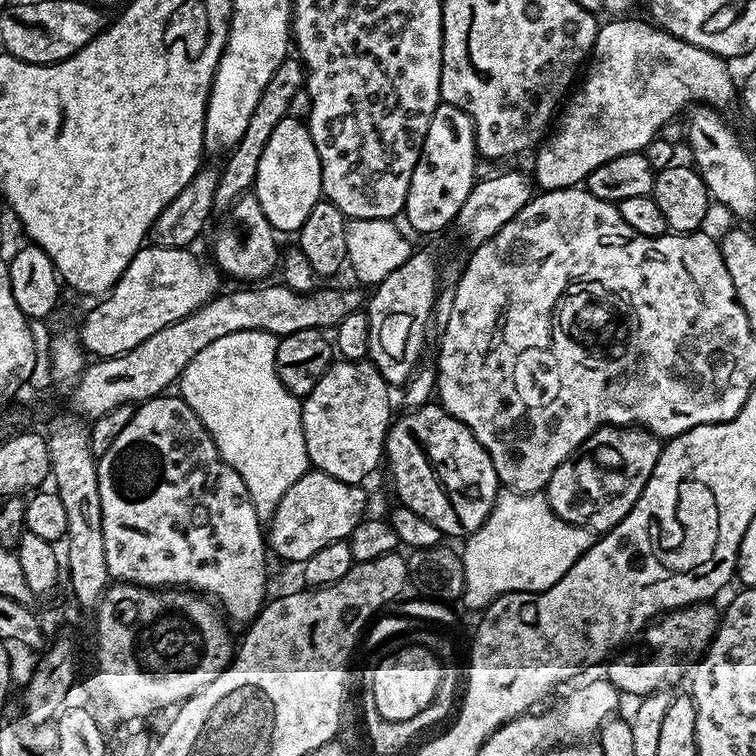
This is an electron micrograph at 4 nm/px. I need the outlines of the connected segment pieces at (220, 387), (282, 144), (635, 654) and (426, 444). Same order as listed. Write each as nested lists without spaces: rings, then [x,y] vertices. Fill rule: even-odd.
[[[272,332],[226,334],[226,338],[218,338],[210,342],[210,346],[198,350],[178,381],[179,395],[194,410],[194,414],[198,414],[223,460],[235,470],[238,478],[242,478],[261,522],[272,519],[278,502],[282,502],[282,494],[286,494],[286,490],[290,490],[302,474],[310,471],[302,430],[301,401],[288,392],[275,370],[277,341]]]
[[[287,115],[282,122],[278,122],[278,126],[274,126],[274,134],[270,134],[262,162],[258,162],[254,188],[262,202],[262,214],[266,214],[277,233],[299,233],[310,210],[322,199],[322,170],[318,150],[303,119]]]
[[[712,602],[687,604],[686,607],[669,612],[649,624],[644,629],[642,639],[639,641],[641,644],[637,648],[630,649],[631,647],[629,647],[627,650],[621,651],[607,665],[607,668],[609,667],[608,672],[606,672],[607,680],[621,694],[628,695],[629,692],[630,695],[636,696],[635,698],[643,698],[649,696],[651,692],[661,691],[668,678],[675,674],[676,667],[679,666],[684,652],[700,654],[711,644],[712,637],[715,636],[717,628],[720,627],[721,618],[721,613],[718,608],[716,612],[714,605],[715,603]]]
[[[429,402],[403,414],[405,416],[397,415],[391,421],[388,437],[384,440],[386,468],[388,464],[392,484],[400,495],[399,503],[414,510],[414,514],[422,514],[426,522],[434,522],[434,526],[438,526],[438,530],[445,537],[472,536],[486,522],[491,508],[495,505],[497,493],[502,488],[490,454],[484,449],[482,442],[474,438],[470,429],[445,408],[441,408],[439,403]]]

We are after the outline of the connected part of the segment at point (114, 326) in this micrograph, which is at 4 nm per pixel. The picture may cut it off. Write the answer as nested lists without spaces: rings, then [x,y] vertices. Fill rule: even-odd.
[[[139,248],[116,285],[101,299],[105,300],[94,305],[85,314],[84,321],[78,327],[80,343],[84,345],[85,353],[96,358],[117,356],[126,350],[134,350],[134,346],[146,342],[150,334],[158,334],[158,330],[186,318],[203,304],[210,302],[221,291],[220,280],[222,281],[222,273],[215,263],[208,261],[207,264],[206,261],[199,260],[188,248]]]

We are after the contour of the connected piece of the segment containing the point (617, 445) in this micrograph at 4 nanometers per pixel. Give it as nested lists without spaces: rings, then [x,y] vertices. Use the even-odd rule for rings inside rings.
[[[605,426],[591,432],[548,480],[546,497],[554,515],[596,534],[610,531],[638,502],[661,447],[661,437],[639,426]]]

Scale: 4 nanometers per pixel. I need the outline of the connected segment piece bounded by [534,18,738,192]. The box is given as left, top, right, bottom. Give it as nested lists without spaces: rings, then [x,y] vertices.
[[[608,18],[597,27],[592,55],[583,73],[584,81],[582,76],[580,89],[579,84],[575,89],[576,97],[575,92],[571,97],[572,104],[563,105],[560,125],[559,120],[555,125],[556,137],[553,140],[545,139],[534,152],[534,180],[543,191],[553,192],[559,188],[583,185],[590,173],[602,166],[602,162],[610,162],[610,158],[618,158],[622,154],[643,152],[652,140],[659,137],[662,126],[677,119],[683,108],[688,110],[693,106],[707,106],[724,110],[731,100],[737,99],[738,84],[732,81],[728,73],[729,61],[725,57],[715,56],[710,50],[702,50],[702,46],[694,46],[682,38],[672,36],[647,19],[632,19]]]

